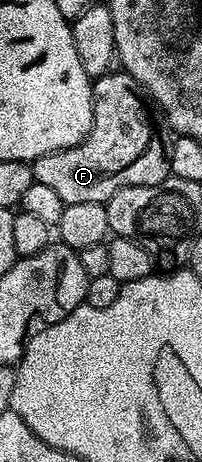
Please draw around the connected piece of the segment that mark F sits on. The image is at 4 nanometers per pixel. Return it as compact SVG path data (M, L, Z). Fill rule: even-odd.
M112 70L94 81L93 126L77 146L50 152L33 161L35 182L50 189L63 200L73 203L101 203L129 186L157 186L169 175L169 152L165 140L155 133L147 113L149 100L131 75Z

